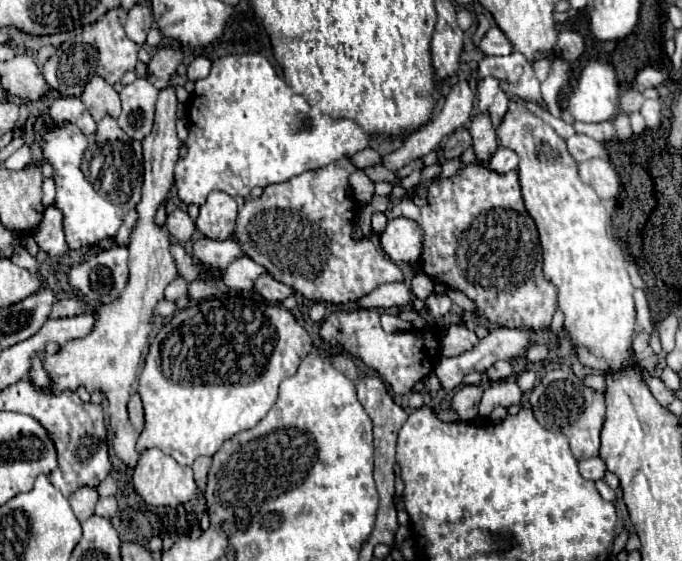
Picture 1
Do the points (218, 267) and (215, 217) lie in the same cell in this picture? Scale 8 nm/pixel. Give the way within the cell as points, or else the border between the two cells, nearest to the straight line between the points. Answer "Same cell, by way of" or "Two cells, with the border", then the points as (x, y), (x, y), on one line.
Two cells, with the border (201, 236), (204, 238), (219, 241), (224, 241), (225, 239), (228, 239), (230, 236), (232, 236)

